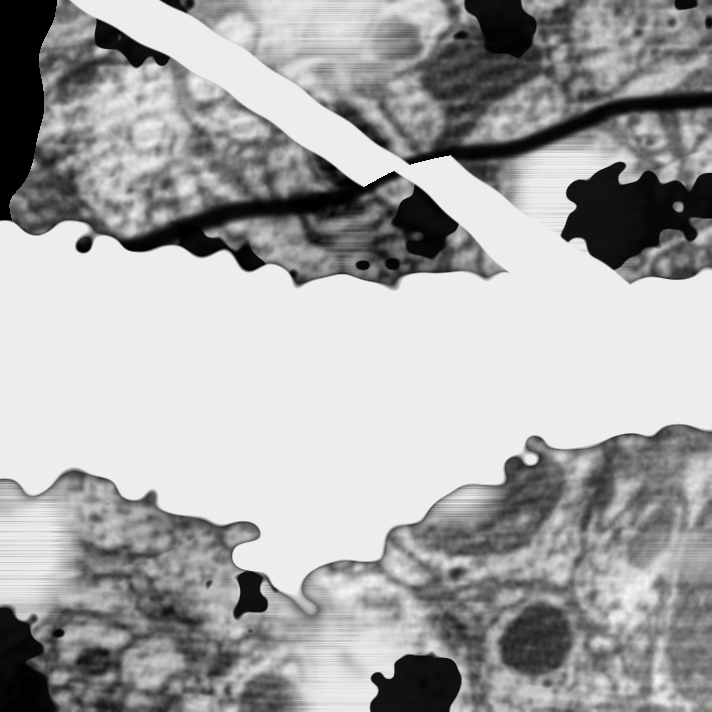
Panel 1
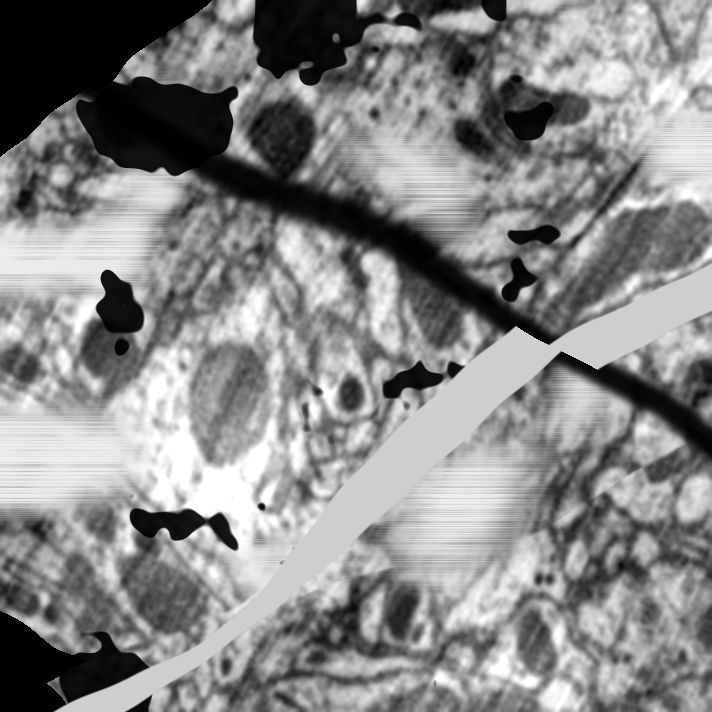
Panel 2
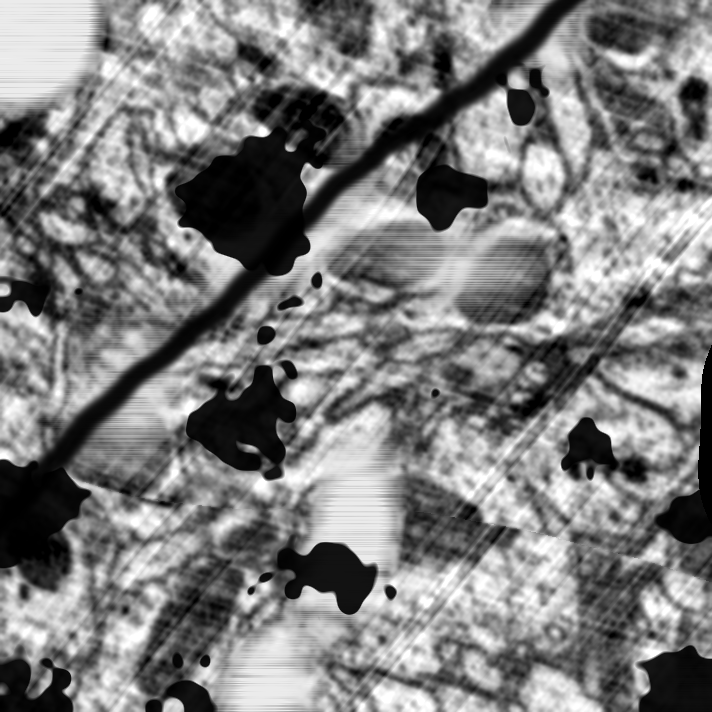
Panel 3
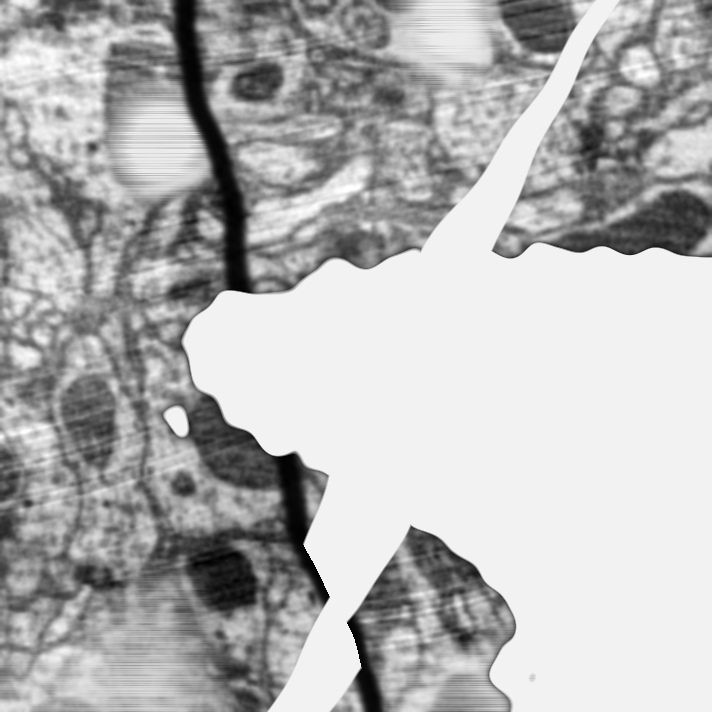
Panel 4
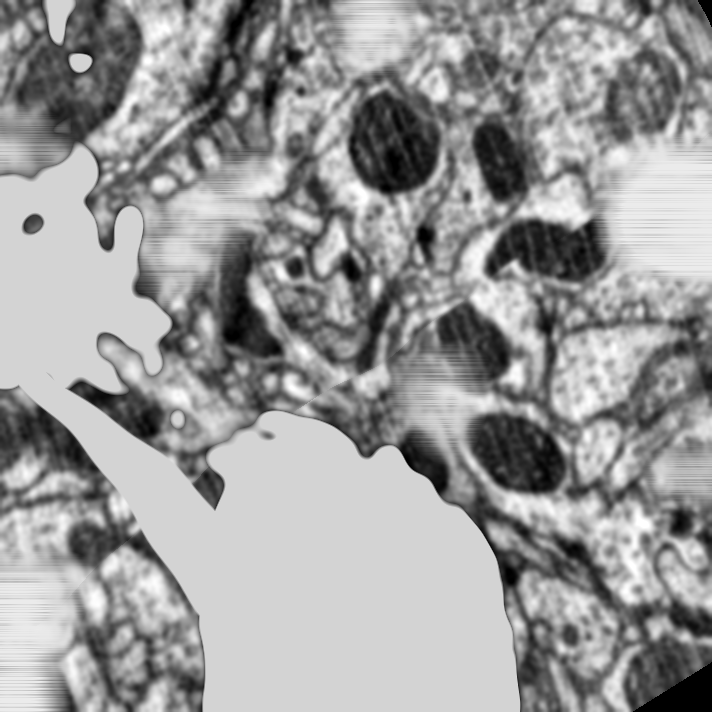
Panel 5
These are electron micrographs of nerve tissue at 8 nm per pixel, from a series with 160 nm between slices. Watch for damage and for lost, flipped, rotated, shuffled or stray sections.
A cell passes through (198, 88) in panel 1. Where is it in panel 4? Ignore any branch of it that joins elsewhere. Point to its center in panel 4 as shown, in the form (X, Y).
(637, 65)

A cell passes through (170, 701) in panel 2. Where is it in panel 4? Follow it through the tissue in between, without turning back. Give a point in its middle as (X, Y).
(24, 357)

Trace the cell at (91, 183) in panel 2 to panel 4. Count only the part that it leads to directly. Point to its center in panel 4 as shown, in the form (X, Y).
(401, 643)

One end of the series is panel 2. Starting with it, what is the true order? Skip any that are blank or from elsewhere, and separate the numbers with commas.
2, 4, 1, 3, 5

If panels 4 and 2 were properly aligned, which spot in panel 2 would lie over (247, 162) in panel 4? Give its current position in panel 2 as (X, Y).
(483, 619)

